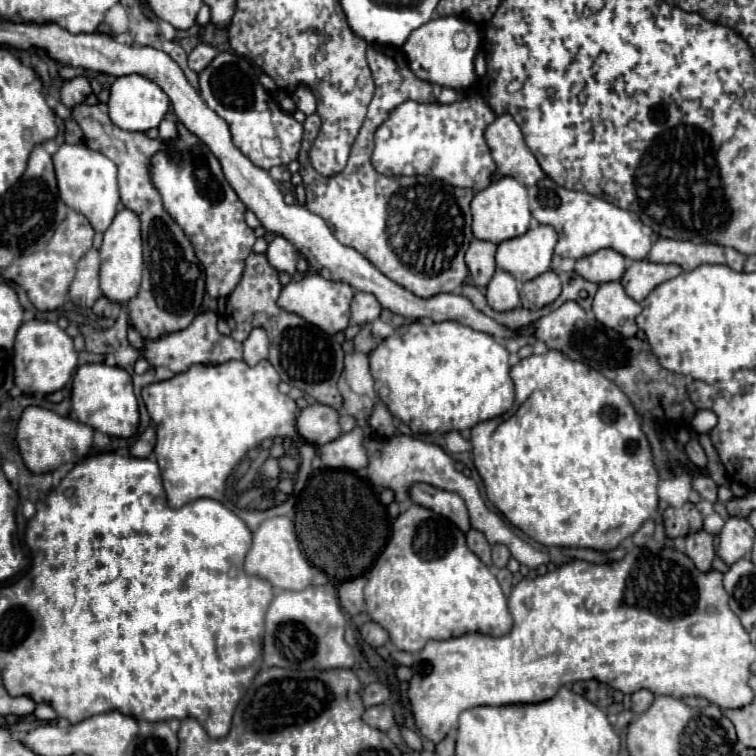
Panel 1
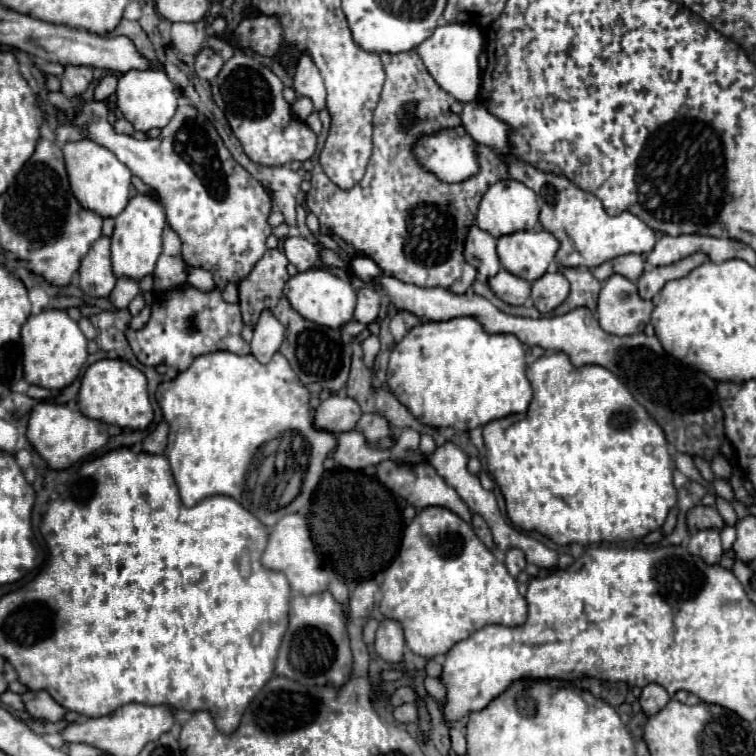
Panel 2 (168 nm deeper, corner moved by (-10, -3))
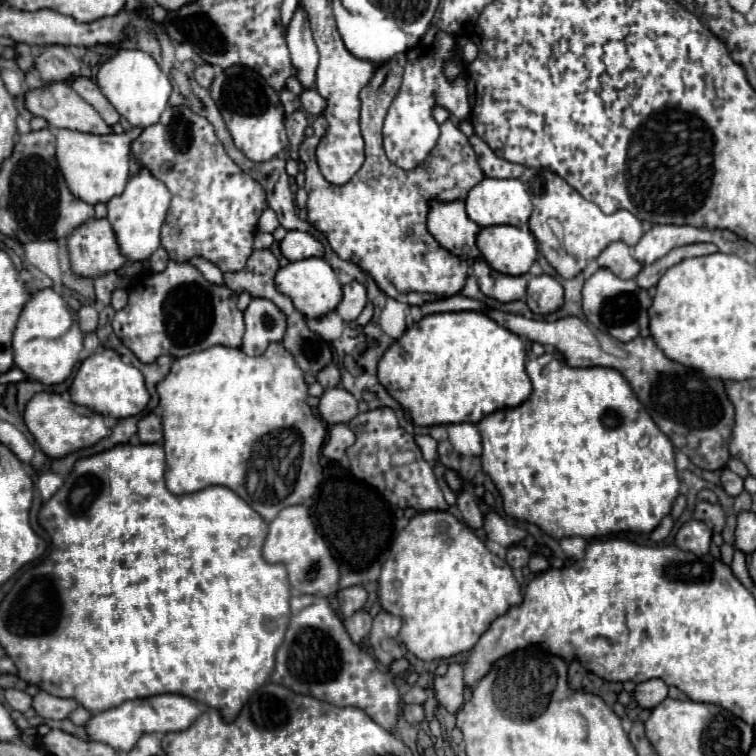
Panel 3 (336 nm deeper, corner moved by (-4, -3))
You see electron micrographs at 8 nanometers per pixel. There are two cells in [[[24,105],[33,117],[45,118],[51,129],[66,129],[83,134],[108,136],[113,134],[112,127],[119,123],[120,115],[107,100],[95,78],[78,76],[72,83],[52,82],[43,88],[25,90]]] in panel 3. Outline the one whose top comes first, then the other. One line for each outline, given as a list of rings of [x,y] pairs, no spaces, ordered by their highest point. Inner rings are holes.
[[[78,76],[72,81],[72,87],[85,102],[94,106],[107,125],[113,127],[119,123],[120,115],[111,102],[107,100],[106,96],[104,96],[103,92],[101,92],[99,86],[96,84],[95,78],[89,79],[84,78],[84,76]]]
[[[52,82],[43,88],[25,90],[24,105],[33,117],[45,118],[51,129],[66,129],[83,134],[108,136],[113,134],[112,127],[101,118],[94,106],[85,102],[68,82]]]

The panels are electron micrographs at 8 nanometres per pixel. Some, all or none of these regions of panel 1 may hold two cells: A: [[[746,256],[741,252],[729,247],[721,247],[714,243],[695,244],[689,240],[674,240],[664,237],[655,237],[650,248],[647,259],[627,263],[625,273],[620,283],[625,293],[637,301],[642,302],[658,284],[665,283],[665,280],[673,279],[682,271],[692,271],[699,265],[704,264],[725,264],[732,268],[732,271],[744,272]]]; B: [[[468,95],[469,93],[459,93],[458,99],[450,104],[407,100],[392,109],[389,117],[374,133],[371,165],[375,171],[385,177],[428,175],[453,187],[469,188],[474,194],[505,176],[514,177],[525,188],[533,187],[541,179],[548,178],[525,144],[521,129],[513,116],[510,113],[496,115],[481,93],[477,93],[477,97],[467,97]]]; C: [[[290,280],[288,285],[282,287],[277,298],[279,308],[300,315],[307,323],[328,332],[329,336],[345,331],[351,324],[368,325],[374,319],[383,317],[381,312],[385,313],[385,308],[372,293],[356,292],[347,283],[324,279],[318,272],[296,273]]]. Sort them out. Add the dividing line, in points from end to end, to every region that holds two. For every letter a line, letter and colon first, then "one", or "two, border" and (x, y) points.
A: two, border (647, 260), (674, 263), (682, 270)
B: two, border (497, 115), (485, 128), (484, 138), (497, 169), (506, 175)
C: two, border (355, 291), (350, 300), (350, 324)

